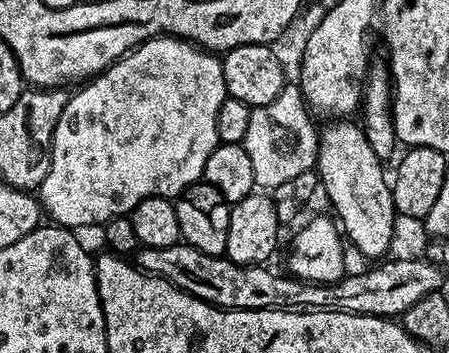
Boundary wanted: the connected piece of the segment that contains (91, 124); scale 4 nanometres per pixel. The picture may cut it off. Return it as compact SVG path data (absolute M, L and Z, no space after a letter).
M168 35L164 37L153 37L149 41L145 41L142 45L137 46L132 53L126 53L124 57L120 57L115 64L110 65L109 68L102 71L102 73L97 74L96 77L92 78L88 83L82 84L81 89L76 94L75 92L70 96L67 107L63 107L63 115L59 115L59 123L55 123L55 135L53 136L53 146L51 147L51 167L47 171L47 179L43 179L41 188L39 190L39 204L47 214L48 220L50 222L56 223L58 225L64 225L66 229L71 229L74 231L81 231L84 225L97 225L97 227L104 226L106 221L109 221L113 217L123 217L132 214L133 208L143 200L144 197L167 197L170 199L176 198L178 195L176 193L181 193L184 191L188 185L193 185L196 181L200 182L202 180L205 164L207 159L211 155L211 151L215 151L217 146L217 120L219 119L219 107L223 107L223 103L226 99L225 92L225 80L223 79L223 67L221 66L221 57L218 54L210 53L208 49L198 48L194 45L192 41L182 41L180 37L170 37Z

